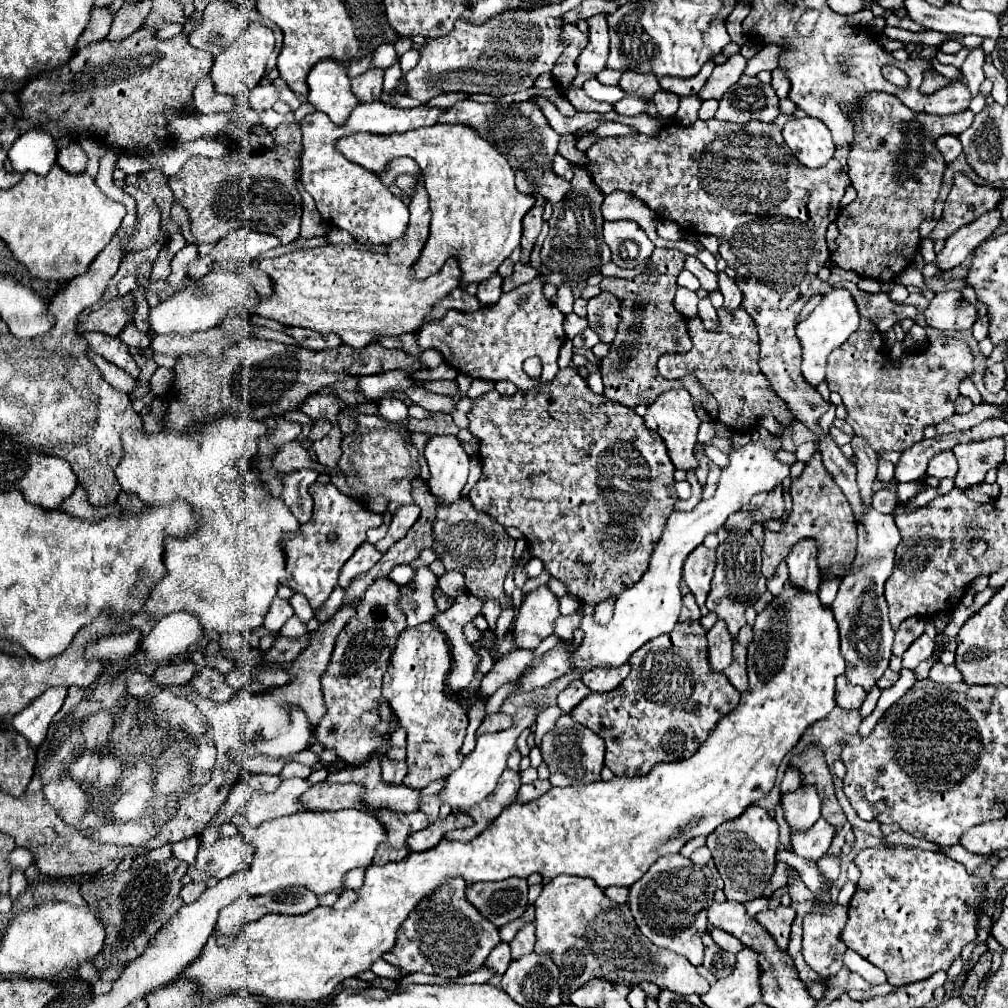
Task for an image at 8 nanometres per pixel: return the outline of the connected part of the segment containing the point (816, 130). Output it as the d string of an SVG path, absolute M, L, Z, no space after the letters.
M791 118L783 126L783 138L795 158L807 168L819 168L833 158L831 130L815 118Z

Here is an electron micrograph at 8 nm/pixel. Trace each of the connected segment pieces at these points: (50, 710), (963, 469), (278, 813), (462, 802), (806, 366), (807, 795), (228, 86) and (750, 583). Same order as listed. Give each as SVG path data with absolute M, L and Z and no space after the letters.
M47 688L25 710L13 716L13 728L29 740L31 748L39 748L45 740L47 728L53 716L61 710L65 696L67 688Z
M991 438L983 442L957 444L953 448L959 462L959 472L955 476L955 486L965 490L983 482L987 470L997 468L1003 462L1003 438Z
M303 778L282 780L275 792L253 792L251 800L243 806L243 814L249 826L259 826L259 822L281 818L302 809L300 798L311 785Z
M537 700L537 708L529 706L529 708L521 708L515 716L513 716L513 726L509 730L501 730L501 732L491 732L491 734L481 734L477 736L477 746L471 754L465 756L463 764L447 778L447 784L441 792L435 794L435 798L441 802L441 804L449 804L451 810L461 810L461 812L467 812L471 806L483 802L497 786L497 780L501 776L501 772L507 768L507 756L509 752L515 748L515 740L517 736L527 728L527 726L533 726L535 718L537 718L537 712L539 712L541 704Z
M833 288L831 292L827 292L821 302L817 304L817 308L797 324L797 338L803 346L803 364L801 364L801 372L805 376L805 380L813 386L821 384L825 378L825 370L827 370L827 358L829 354L839 348L857 328L859 328L861 316L857 310L857 302L851 296L851 292L847 288Z
M801 786L797 792L783 794L781 806L791 826L791 832L807 830L821 818L821 810L819 810L821 802L815 788L811 786Z
M251 22L243 34L235 40L235 44L231 44L229 48L225 48L211 66L209 76L213 78L215 84L215 92L217 94L227 94L227 96L245 96L249 94L259 80L265 76L265 66L267 66L267 58L273 54L273 46L275 46L275 38L271 28L267 28L261 22Z
M729 532L725 542L717 546L717 566L711 580L711 592L707 596L707 608L725 620L733 638L737 638L745 624L745 608L765 592L765 576L761 574L761 544L745 532Z

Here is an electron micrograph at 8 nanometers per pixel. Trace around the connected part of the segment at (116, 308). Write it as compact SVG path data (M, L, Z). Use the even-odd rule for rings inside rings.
M117 296L115 300L103 304L101 310L87 314L77 324L77 332L81 332L81 334L101 332L101 334L107 334L107 336L117 336L123 330L123 326L129 320L133 320L133 314L129 314L127 308L125 308L125 300L127 300L127 296Z

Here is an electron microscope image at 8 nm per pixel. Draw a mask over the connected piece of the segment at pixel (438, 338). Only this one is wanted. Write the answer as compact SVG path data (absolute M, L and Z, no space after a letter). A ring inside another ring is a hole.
M537 276L535 280L527 282L518 288L501 294L495 304L489 304L487 308L479 308L475 312L459 312L459 310L447 310L447 314L437 322L427 322L415 332L415 342L419 348L427 350L439 350L445 358L445 362L453 368L457 368L463 374L469 374L471 378L481 380L509 380L519 390L535 388L539 382L553 380L559 372L557 356L559 348L565 342L563 332L563 312L551 304L543 296L543 284ZM531 356L537 356L543 364L543 372L539 380L529 378L523 372L523 362Z

